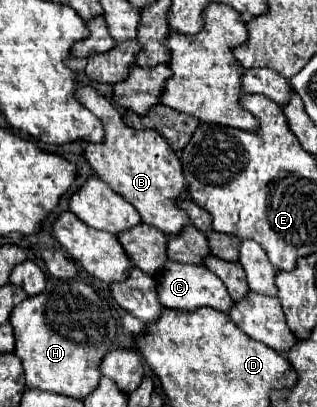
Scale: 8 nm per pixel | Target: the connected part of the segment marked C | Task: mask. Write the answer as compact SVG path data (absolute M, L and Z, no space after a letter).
M167 260L157 276L157 298L163 306L175 310L195 310L199 306L209 306L225 312L233 304L225 284L209 268L203 264L179 264L175 260Z

